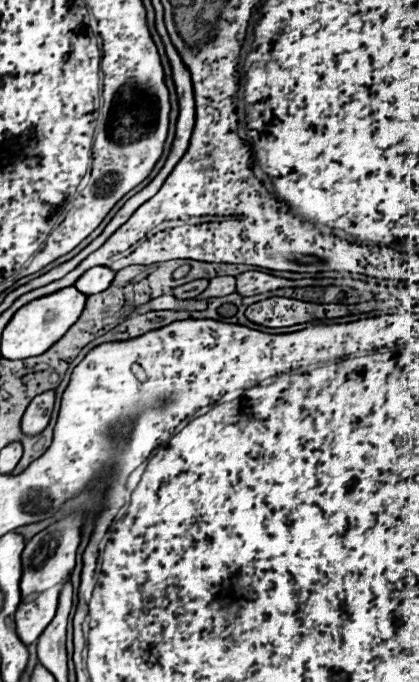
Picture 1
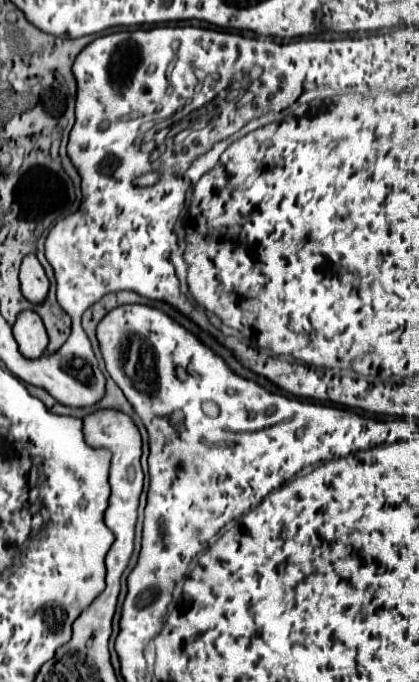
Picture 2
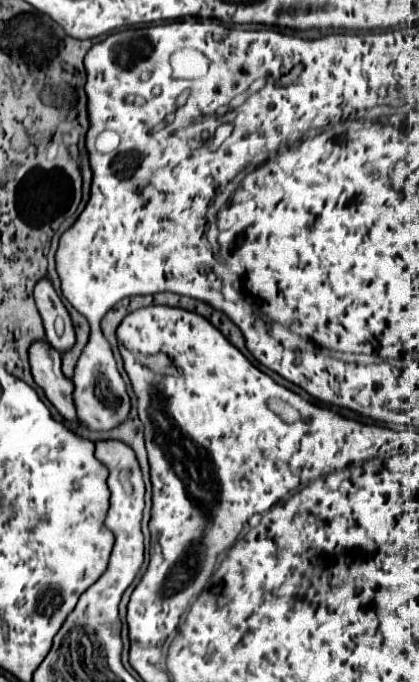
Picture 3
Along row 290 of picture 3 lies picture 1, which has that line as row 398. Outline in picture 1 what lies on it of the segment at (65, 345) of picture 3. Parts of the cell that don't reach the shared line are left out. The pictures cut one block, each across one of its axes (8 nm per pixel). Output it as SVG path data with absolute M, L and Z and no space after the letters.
M46 390L30 402L30 406L26 408L24 418L22 418L24 434L32 436L32 434L38 434L40 430L44 430L44 426L48 426L50 414L52 414L52 408L54 408L54 400L56 400L56 392Z

